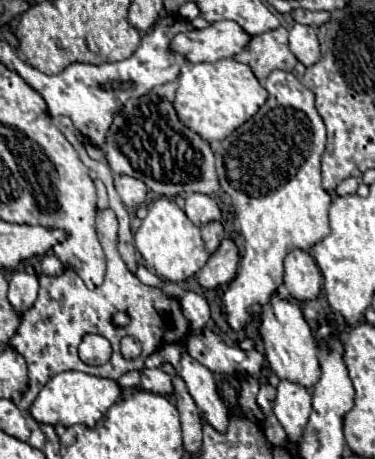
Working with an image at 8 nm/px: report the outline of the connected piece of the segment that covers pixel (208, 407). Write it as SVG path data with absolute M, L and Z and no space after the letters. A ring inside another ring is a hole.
M187 350L181 354L181 378L187 378L187 390L193 396L199 410L205 414L205 420L219 432L227 430L229 422L229 408L219 398L217 384L213 372L199 364L195 358L189 356Z

